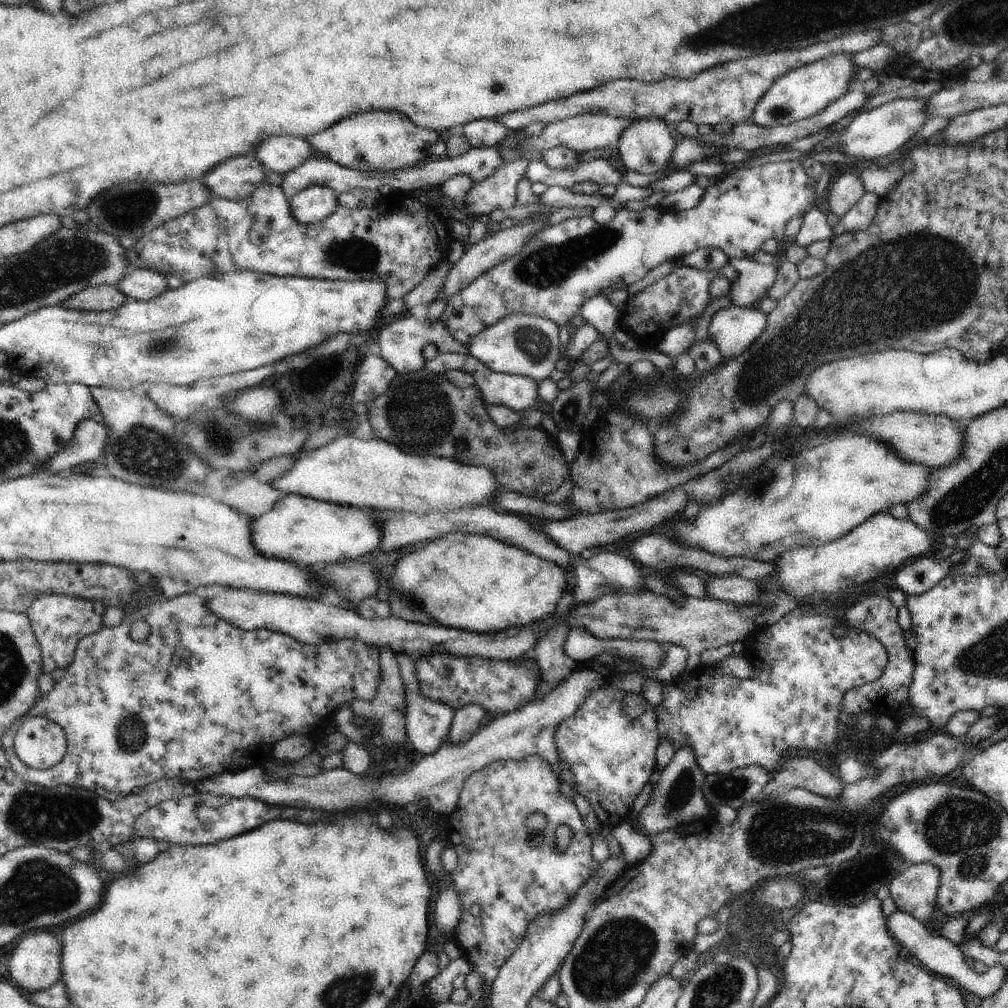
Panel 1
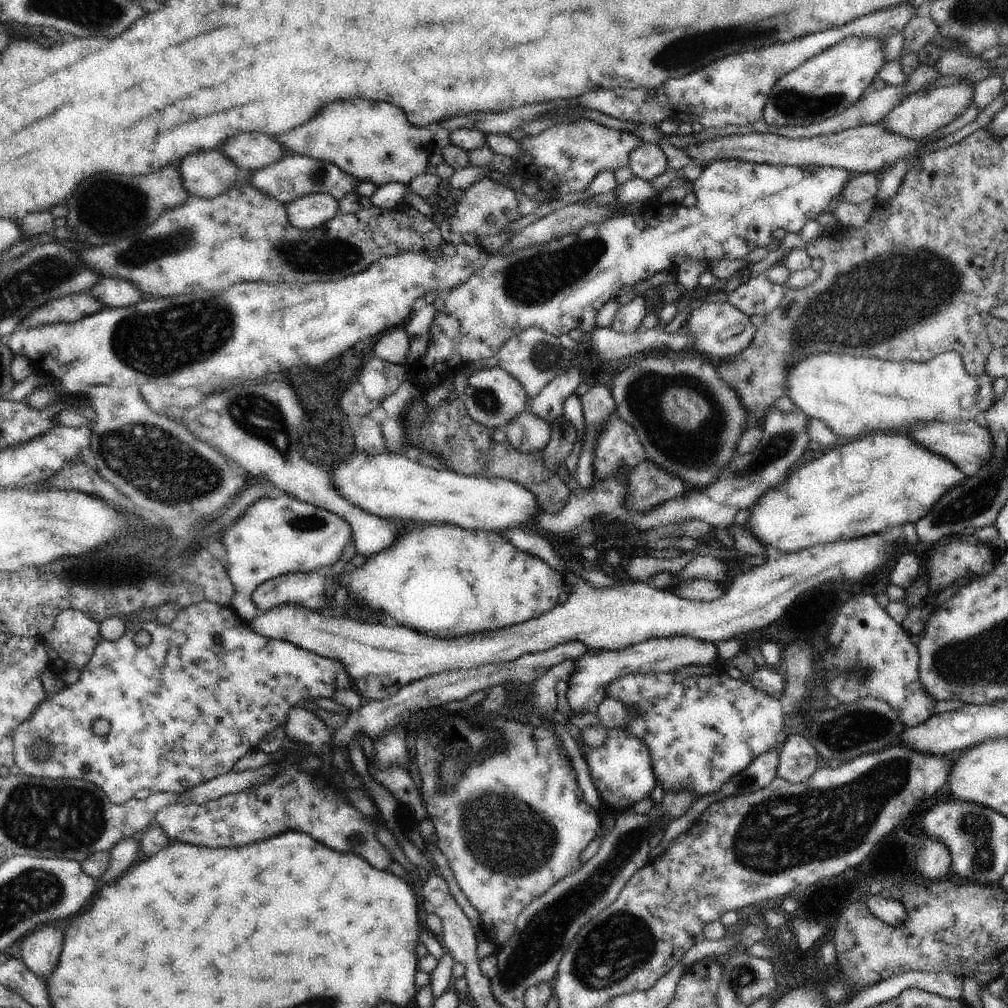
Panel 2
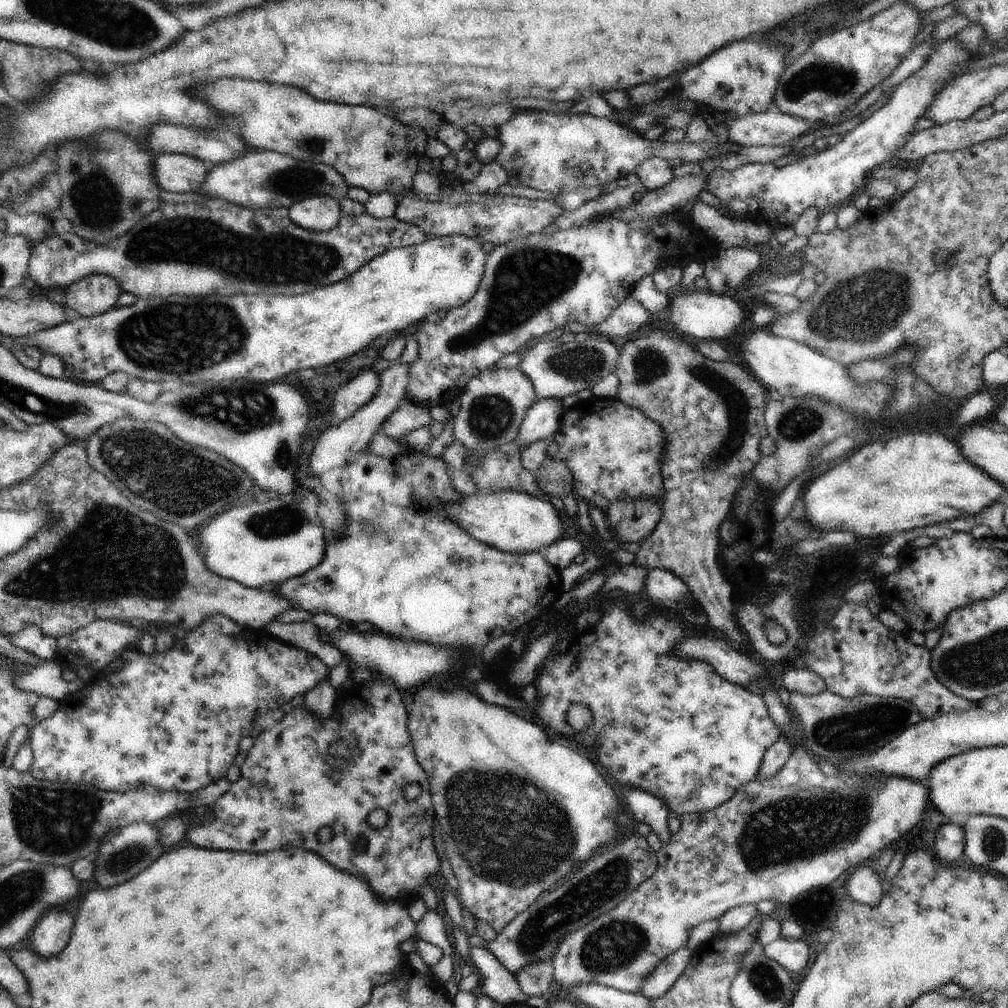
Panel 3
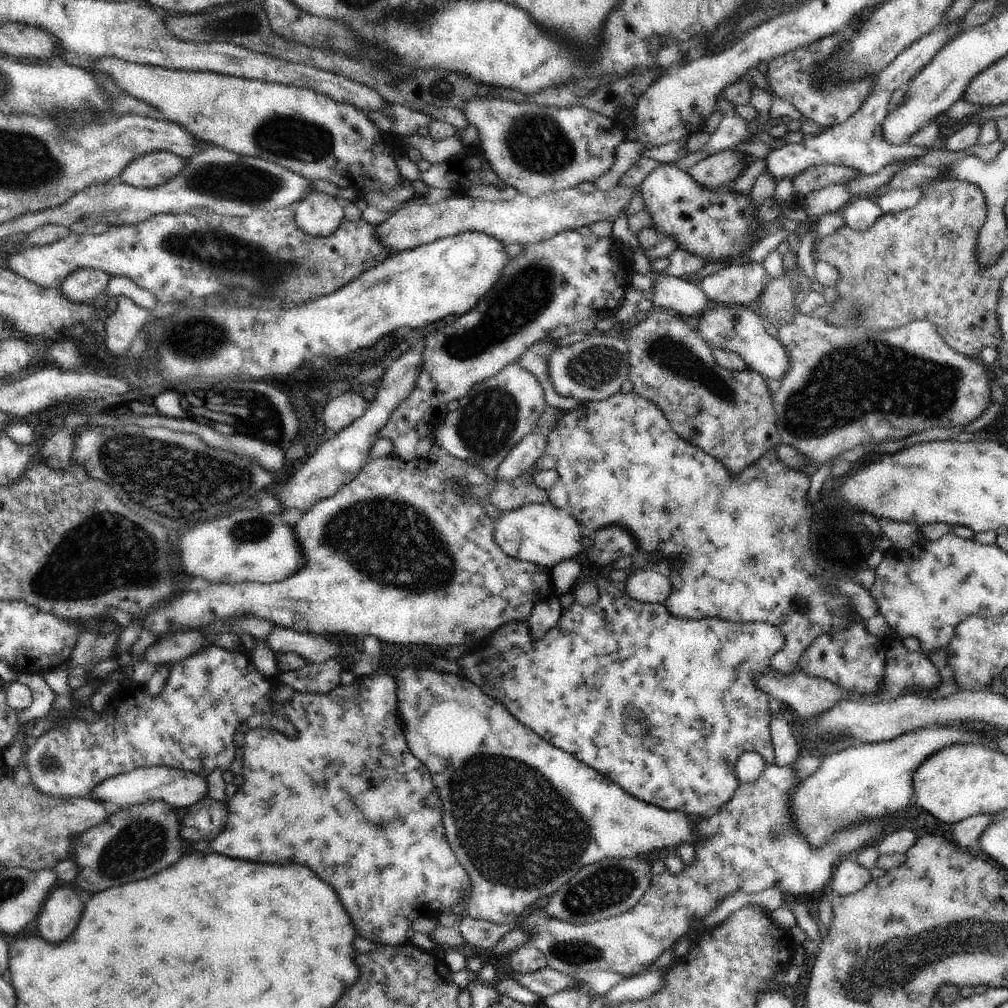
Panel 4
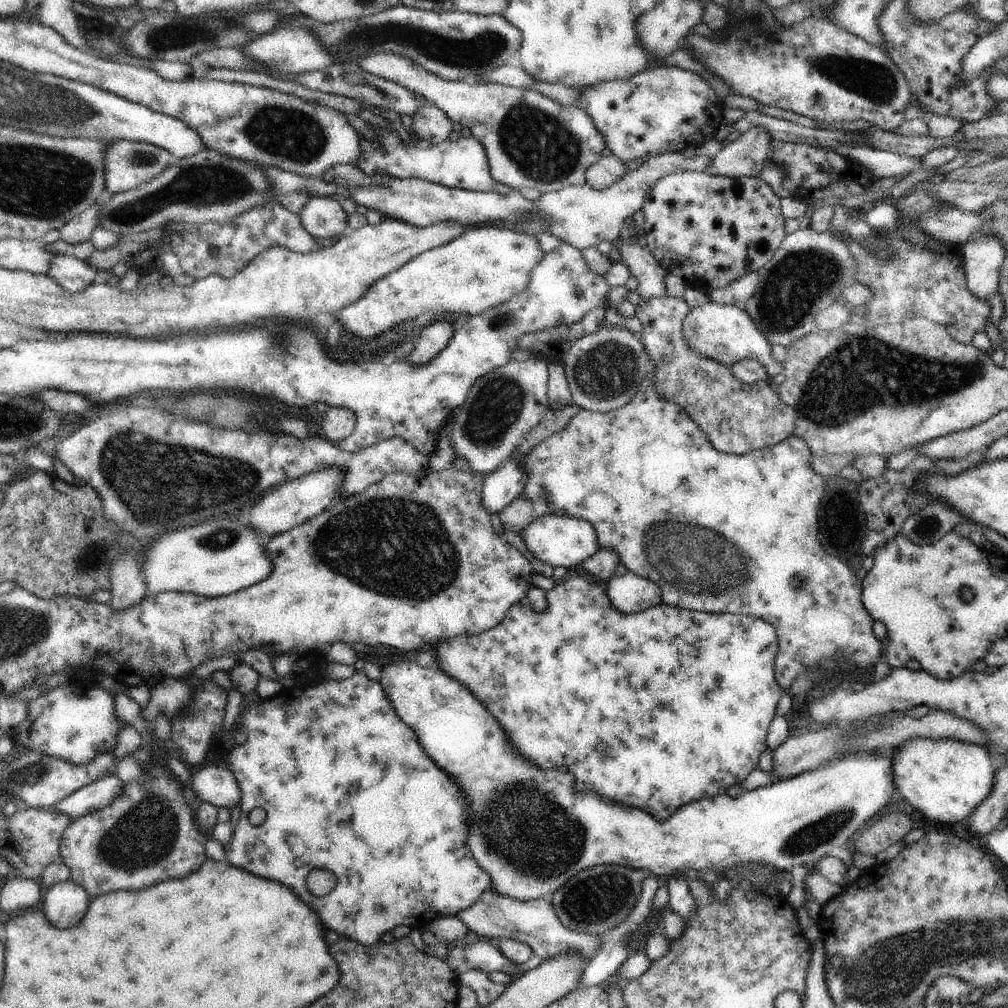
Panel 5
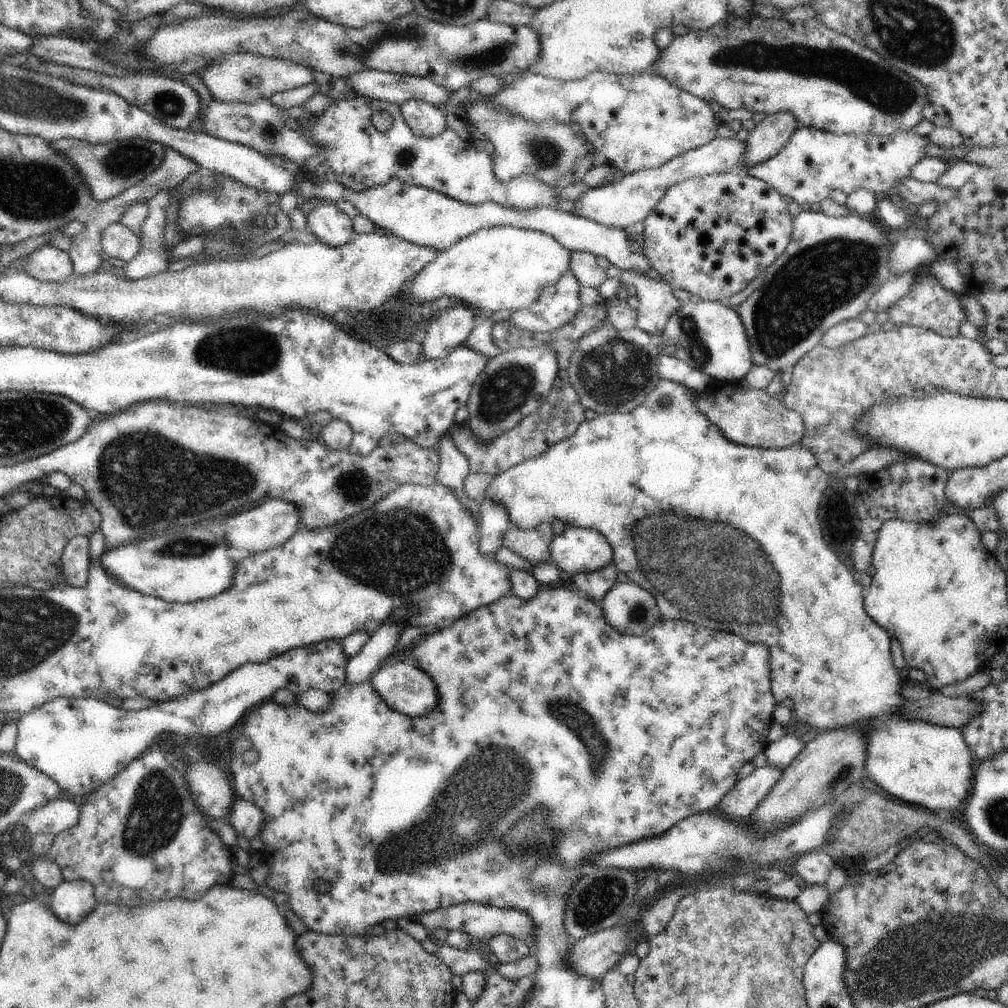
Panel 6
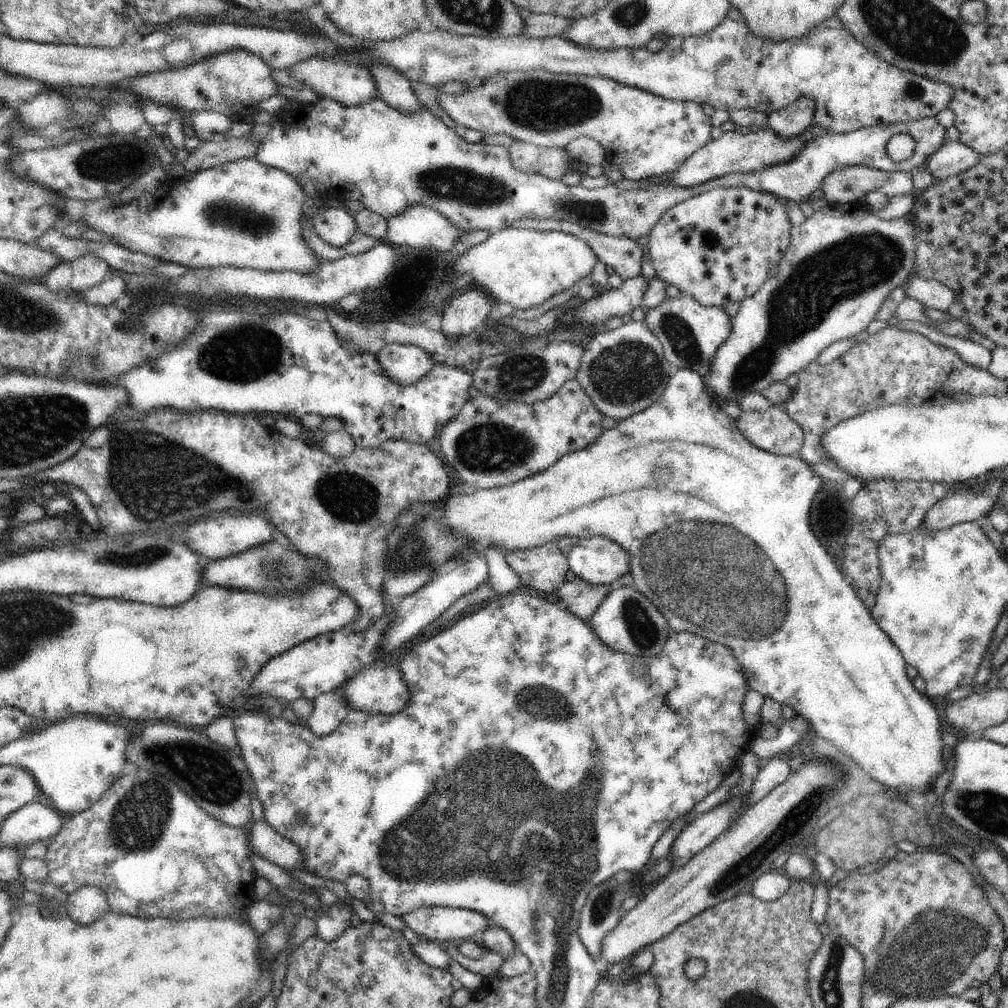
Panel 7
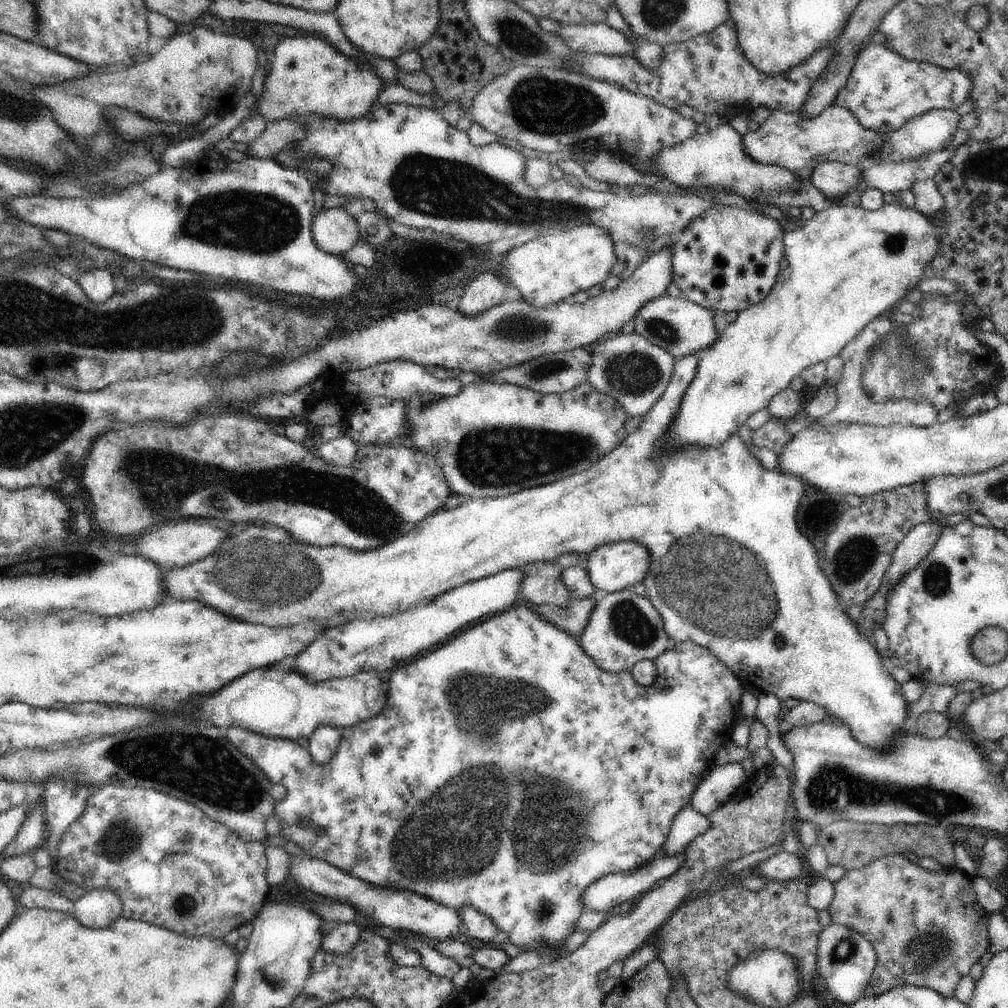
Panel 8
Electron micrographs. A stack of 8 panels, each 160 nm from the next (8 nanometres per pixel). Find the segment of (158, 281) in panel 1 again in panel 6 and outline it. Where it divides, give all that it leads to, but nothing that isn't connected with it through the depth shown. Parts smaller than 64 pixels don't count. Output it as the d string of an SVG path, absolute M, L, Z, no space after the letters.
M46 246L28 257L22 271L42 282L64 283L73 274L74 264L66 252Z

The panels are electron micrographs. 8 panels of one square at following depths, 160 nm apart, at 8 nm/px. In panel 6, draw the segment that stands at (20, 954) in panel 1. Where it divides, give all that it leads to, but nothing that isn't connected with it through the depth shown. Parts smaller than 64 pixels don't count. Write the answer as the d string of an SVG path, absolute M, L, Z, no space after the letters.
M82 879L66 881L50 892L50 909L68 924L80 924L97 905L95 888Z

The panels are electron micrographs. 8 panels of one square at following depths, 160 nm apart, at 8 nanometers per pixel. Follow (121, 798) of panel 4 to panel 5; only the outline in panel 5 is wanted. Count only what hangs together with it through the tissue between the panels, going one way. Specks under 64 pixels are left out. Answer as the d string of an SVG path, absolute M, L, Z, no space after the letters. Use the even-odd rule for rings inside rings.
M207 767L192 774L192 777L198 803L206 802L231 810L236 804L241 804L243 794L230 769ZM114 772L75 791L52 808L59 815L66 815L77 821L87 814L106 808L121 793L124 785Z

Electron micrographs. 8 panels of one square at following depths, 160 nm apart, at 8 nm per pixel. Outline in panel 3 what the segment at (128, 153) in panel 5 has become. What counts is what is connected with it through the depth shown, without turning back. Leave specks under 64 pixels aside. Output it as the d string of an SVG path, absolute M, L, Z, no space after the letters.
M183 154L156 156L153 164L153 179L166 192L194 192L203 183L210 163Z

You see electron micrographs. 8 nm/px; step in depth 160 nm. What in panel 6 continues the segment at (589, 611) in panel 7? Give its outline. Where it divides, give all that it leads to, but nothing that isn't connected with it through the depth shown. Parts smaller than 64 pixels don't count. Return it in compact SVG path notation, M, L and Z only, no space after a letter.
M608 564L606 568L598 572L579 573L574 576L574 584L578 588L578 594L583 595L592 602L601 603L606 592L617 582L616 566Z

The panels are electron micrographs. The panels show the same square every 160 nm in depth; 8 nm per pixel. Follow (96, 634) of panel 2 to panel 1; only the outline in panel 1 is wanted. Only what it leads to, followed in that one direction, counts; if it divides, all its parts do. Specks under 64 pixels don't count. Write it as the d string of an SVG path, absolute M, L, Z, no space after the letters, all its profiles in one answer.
M42 595L32 603L27 616L41 646L43 672L51 674L58 668L66 670L72 664L80 639L100 632L104 626L102 616L105 609L98 601L83 601L77 597L56 595Z

